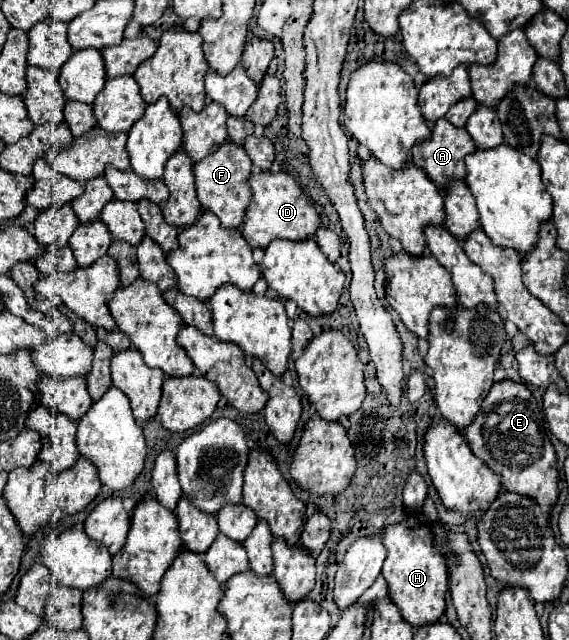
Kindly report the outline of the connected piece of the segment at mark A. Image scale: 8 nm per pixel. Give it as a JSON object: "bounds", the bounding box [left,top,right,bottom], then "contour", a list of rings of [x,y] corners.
{"bounds":[412,117,476,189],"contour":[[[444,117],[438,119],[432,127],[432,135],[426,141],[420,141],[414,145],[412,149],[412,163],[416,163],[418,167],[422,167],[428,177],[440,187],[444,189],[448,185],[448,181],[454,179],[464,179],[466,175],[466,167],[464,167],[464,157],[468,153],[472,153],[476,149],[472,137],[468,135],[468,131],[464,127],[452,127],[452,123],[448,123]]]}

